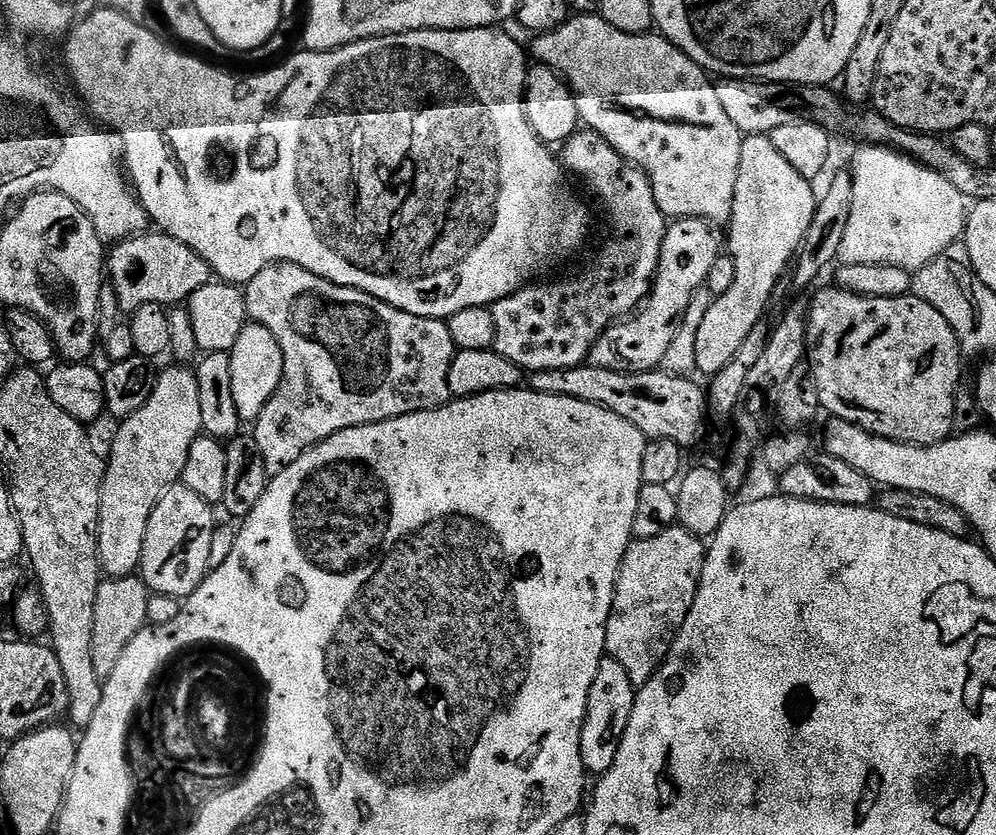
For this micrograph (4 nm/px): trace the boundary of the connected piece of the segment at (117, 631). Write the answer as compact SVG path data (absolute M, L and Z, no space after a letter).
M139 575L117 576L101 579L98 586L98 598L94 598L94 670L102 681L114 674L114 666L118 666L118 658L122 658L122 650L130 646L130 642L148 624L148 597L150 589Z

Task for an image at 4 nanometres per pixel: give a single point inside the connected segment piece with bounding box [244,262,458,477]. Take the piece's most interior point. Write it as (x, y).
(350, 359)

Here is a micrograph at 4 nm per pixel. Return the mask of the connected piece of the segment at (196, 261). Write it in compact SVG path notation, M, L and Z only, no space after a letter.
M141 234L121 240L111 249L106 260L106 272L118 294L120 311L124 314L137 312L147 304L180 306L189 300L194 290L213 283L212 267L190 246L178 242L173 236Z

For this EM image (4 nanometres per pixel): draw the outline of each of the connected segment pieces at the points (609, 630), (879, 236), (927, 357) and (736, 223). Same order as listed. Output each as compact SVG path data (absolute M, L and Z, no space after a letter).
M673 526L654 538L633 539L620 563L614 602L606 626L605 653L626 669L630 682L642 685L668 657L670 646L690 614L702 578L706 544L685 528Z
M883 144L860 146L852 156L850 171L854 182L854 202L850 206L846 235L842 237L840 264L885 264L914 274L963 237L970 204L950 181L942 178L942 174L930 171L911 156L897 152L895 148L885 148Z
M839 286L824 288L820 293L811 297L809 314L807 320L807 355L806 363L812 370L812 377L818 386L818 398L820 407L829 417L837 420L845 420L862 430L866 430L875 436L881 436L894 442L903 444L917 444L918 446L930 446L931 444L941 444L953 435L956 427L956 393L962 387L960 381L960 360L962 353L960 343L946 318L930 306L930 302L922 302L922 298L913 296L899 296L898 298L870 298L869 296L859 296L853 292Z
M771 135L744 136L732 218L726 228L726 248L734 258L734 283L726 294L715 297L710 310L706 310L691 357L705 378L716 376L718 370L734 358L742 342L746 342L750 330L765 319L764 311L776 292L780 275L789 271L800 251L800 243L806 238L806 230L810 230L810 222L814 222L818 192L812 187L813 181L798 174L798 170L778 154Z

